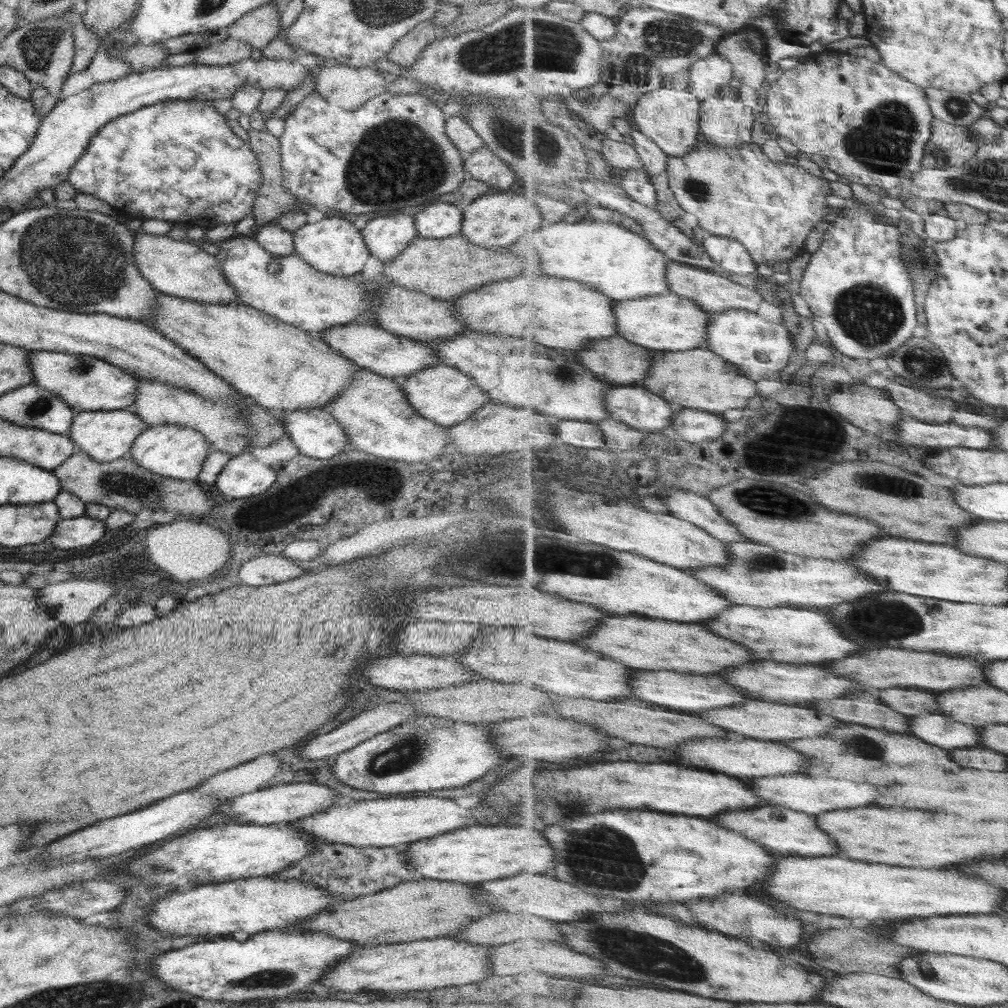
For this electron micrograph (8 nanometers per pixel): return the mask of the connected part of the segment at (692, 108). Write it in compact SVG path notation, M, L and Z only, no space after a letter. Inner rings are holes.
M690 71L670 76L658 91L641 98L634 109L634 128L652 137L672 158L681 159L701 144L701 110L704 101L693 93Z

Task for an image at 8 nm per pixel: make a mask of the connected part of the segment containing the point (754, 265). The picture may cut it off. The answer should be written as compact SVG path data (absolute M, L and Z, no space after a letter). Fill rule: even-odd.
M707 235L702 243L708 254L727 273L742 275L757 275L758 263L751 252L735 238L720 235Z

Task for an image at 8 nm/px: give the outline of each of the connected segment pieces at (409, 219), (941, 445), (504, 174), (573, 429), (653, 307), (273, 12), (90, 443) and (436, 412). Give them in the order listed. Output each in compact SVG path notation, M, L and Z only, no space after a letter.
M406 214L376 218L359 229L371 256L383 264L390 264L418 234L413 216Z
M906 418L900 423L901 437L909 444L939 450L952 447L992 448L992 434L978 426L962 426L955 422L929 423Z
M485 146L465 156L463 165L470 178L494 186L499 192L519 188L519 182L510 166Z
M581 420L557 421L560 442L582 448L602 448L606 435L600 423Z
M676 292L619 301L616 308L619 334L636 344L659 351L687 351L700 348L709 340L709 324L715 318L697 301Z
M275 3L264 4L227 27L230 38L246 42L254 49L264 49L281 36L280 14Z
M130 409L79 411L73 418L68 435L75 442L76 448L92 459L98 462L112 462L127 456L134 440L148 427L149 424Z
M444 363L429 366L402 377L399 380L408 404L420 415L442 426L452 426L465 422L470 415L476 414L478 408L486 403L493 402L473 378L466 376L457 368L452 368Z

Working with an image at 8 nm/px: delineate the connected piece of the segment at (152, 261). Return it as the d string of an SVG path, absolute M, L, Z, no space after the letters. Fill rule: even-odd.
M146 232L134 237L134 259L138 270L158 293L199 303L240 303L237 302L237 292L225 279L216 256L204 251L199 242L179 241L166 234Z

